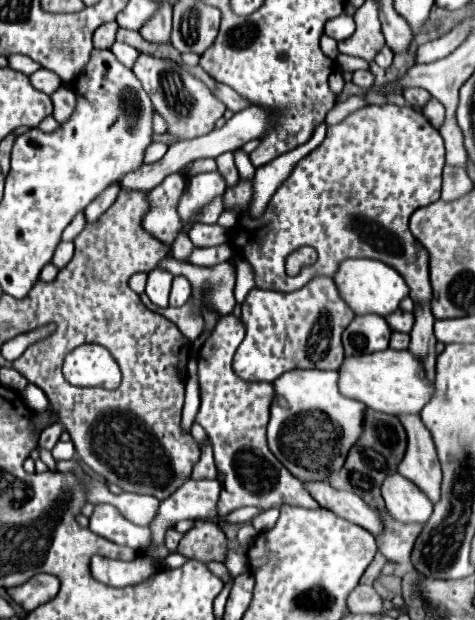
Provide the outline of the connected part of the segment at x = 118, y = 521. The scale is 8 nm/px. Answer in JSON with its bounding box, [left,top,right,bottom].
[88,504,152,552]

